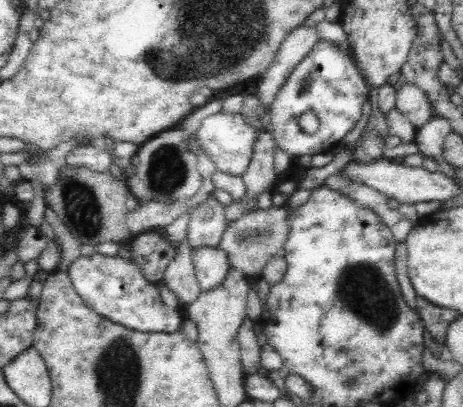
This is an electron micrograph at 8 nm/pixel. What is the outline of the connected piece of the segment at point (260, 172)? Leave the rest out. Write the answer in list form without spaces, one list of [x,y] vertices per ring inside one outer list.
[[[257,131],[257,139],[252,160],[246,172],[241,176],[245,182],[247,197],[242,200],[246,205],[246,213],[257,210],[256,196],[263,190],[274,191],[280,178],[274,171],[274,152],[276,141],[270,131]]]

